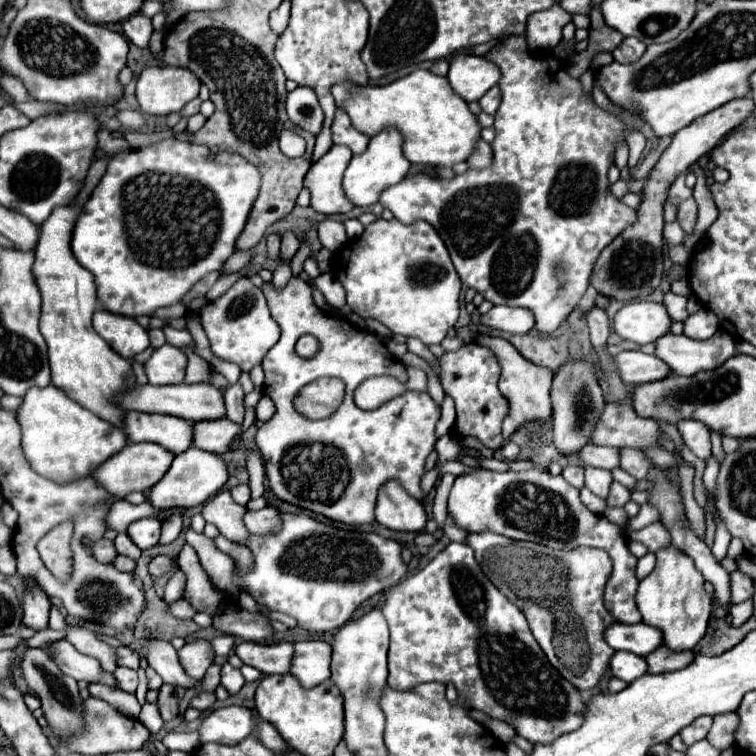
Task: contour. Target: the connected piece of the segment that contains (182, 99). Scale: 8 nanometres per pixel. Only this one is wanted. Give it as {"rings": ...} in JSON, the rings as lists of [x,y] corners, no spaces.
{"rings":[[[146,67],[138,75],[136,99],[148,115],[170,115],[198,97],[200,81],[190,69],[182,67]]]}

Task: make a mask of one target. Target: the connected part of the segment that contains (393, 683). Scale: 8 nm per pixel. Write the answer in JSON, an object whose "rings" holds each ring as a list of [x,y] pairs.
{"rings":[[[450,543],[422,571],[392,587],[382,601],[382,613],[390,631],[388,685],[392,689],[408,691],[428,681],[454,683],[458,695],[472,709],[510,723],[530,743],[554,741],[582,725],[584,701],[580,691],[550,665],[536,645],[524,613],[488,581],[466,543]]]}

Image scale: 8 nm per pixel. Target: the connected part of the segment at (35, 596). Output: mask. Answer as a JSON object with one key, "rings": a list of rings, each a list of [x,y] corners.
{"rings":[[[26,579],[26,591],[22,599],[24,607],[24,625],[36,631],[48,629],[48,611],[50,611],[50,599],[42,589],[36,585],[36,581]]]}

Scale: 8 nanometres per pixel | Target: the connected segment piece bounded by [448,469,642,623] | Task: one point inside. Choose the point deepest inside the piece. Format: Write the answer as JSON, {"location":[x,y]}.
{"location":[533,505]}

